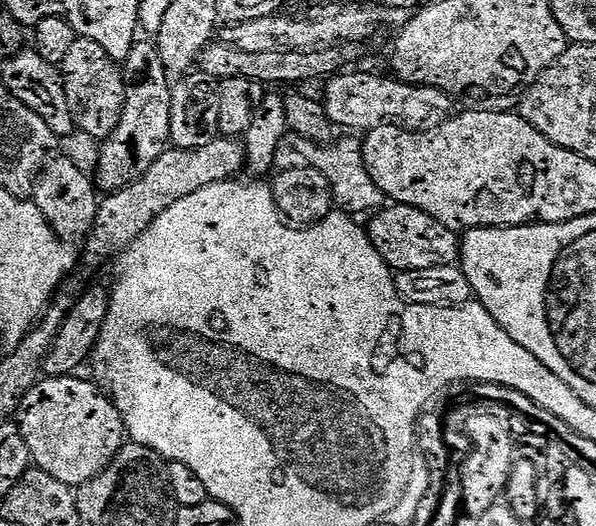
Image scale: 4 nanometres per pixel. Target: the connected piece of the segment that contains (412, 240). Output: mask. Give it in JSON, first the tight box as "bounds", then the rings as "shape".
{"bounds":[367,204,461,272],"shape":[[[389,204],[377,210],[369,220],[367,233],[371,244],[394,272],[452,266],[461,257],[458,231],[447,228],[447,224],[439,224],[439,220],[427,216],[427,212],[419,208]]]}

